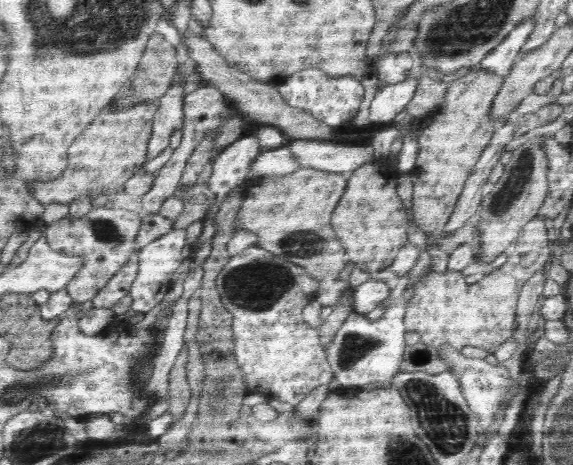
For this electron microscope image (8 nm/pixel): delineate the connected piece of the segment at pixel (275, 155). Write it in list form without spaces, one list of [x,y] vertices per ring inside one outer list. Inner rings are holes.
[[[281,146],[275,150],[263,149],[262,152],[261,156],[255,158],[255,164],[251,164],[249,168],[250,177],[285,176],[295,172],[297,162],[293,160],[293,154],[289,148]]]

